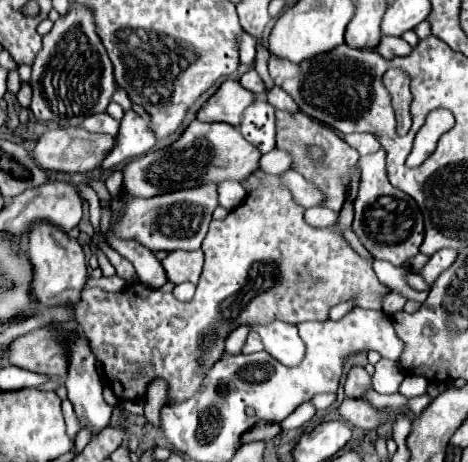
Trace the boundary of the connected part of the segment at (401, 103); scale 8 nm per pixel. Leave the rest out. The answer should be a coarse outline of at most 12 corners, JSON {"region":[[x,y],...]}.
{"region":[[397,68],[383,76],[397,116],[397,133],[411,128],[409,76]]}

